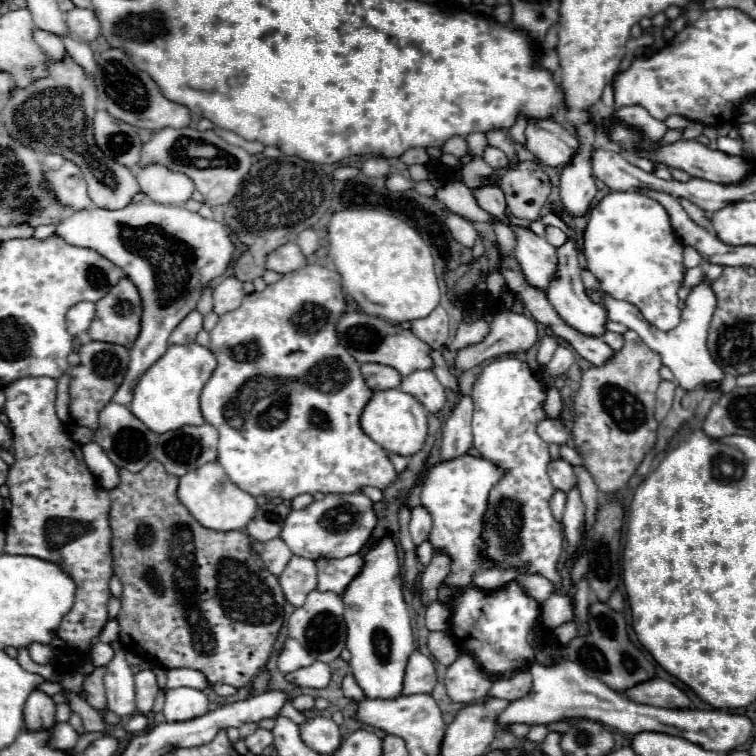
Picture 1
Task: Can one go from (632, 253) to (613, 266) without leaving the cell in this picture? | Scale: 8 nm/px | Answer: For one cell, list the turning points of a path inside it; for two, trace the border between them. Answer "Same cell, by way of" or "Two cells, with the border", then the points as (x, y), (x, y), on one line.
Same cell, by way of (623, 264)

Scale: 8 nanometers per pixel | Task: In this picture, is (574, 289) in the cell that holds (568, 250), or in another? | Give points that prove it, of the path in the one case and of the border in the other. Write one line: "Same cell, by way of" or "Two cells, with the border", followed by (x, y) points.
Same cell, by way of (573, 270)

